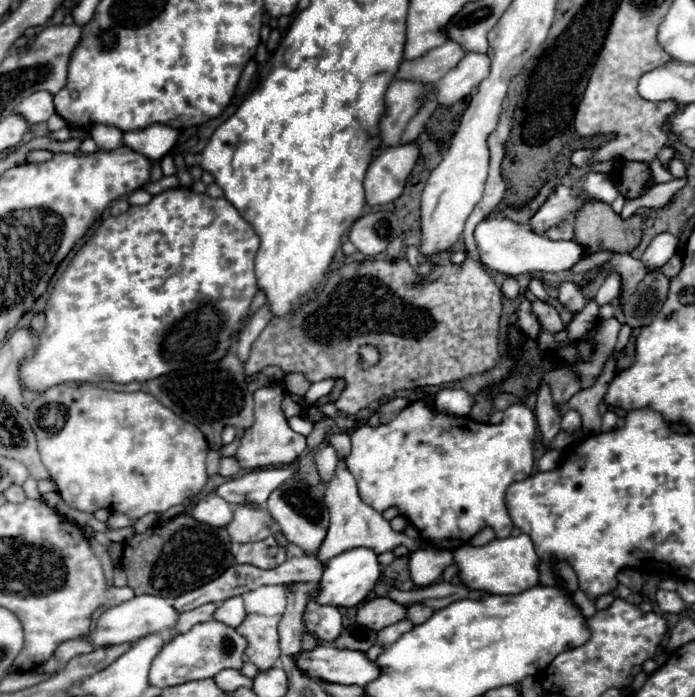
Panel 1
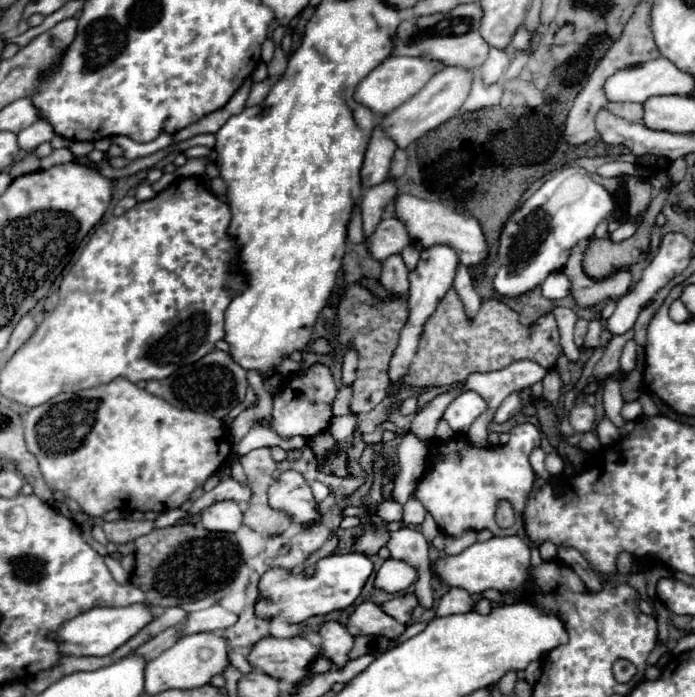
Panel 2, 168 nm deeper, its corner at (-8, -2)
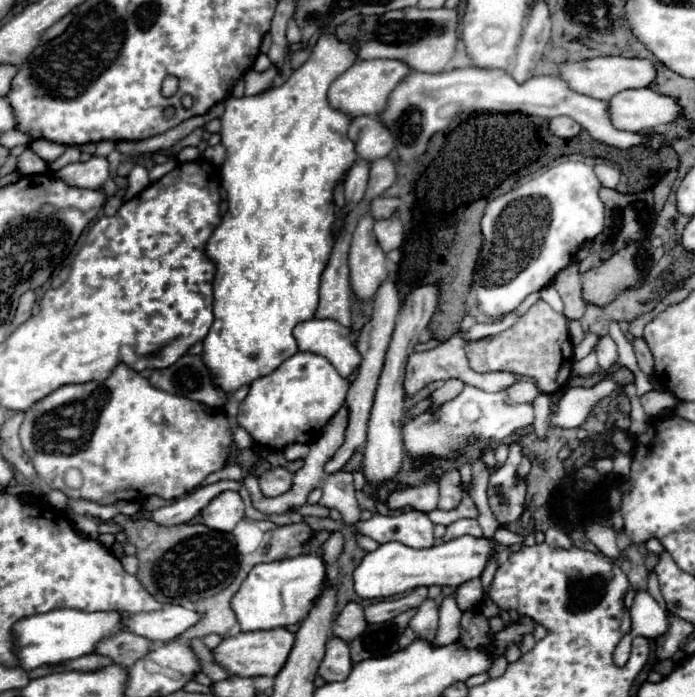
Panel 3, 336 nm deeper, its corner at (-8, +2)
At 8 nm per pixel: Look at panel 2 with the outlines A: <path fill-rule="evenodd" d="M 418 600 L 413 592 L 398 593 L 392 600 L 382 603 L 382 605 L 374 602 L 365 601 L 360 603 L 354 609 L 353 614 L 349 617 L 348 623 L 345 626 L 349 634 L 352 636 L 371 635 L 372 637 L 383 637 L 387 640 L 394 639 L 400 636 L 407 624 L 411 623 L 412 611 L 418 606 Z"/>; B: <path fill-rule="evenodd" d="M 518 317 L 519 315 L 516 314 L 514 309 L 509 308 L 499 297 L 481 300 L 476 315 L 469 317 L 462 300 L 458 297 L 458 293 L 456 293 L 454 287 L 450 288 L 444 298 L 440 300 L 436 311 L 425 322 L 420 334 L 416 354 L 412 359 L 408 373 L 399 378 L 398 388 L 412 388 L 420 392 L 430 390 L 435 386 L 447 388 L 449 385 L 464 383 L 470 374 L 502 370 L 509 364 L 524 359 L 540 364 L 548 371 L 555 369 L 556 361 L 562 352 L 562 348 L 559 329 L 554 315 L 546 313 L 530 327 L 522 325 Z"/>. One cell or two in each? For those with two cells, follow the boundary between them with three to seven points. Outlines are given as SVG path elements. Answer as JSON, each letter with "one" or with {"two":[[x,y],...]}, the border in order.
{"A":{"two":[[381,605],[381,609],[385,613],[406,625]]},"B":"one"}

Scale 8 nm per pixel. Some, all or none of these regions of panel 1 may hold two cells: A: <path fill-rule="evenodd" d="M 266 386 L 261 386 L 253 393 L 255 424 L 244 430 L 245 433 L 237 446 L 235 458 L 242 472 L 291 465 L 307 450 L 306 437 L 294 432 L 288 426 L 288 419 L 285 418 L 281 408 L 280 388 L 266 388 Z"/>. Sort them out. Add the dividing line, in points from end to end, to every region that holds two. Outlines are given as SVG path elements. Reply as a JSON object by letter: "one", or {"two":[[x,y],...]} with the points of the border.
{"A":"one"}

